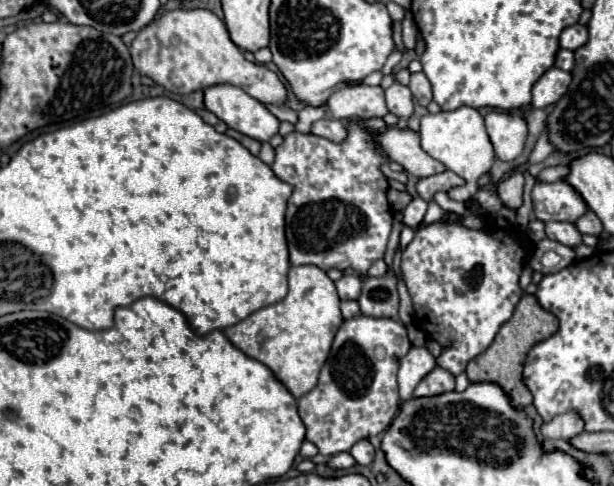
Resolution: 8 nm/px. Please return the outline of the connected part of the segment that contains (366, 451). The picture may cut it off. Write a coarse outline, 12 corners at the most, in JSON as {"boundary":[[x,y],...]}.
{"boundary":[[361,439],[349,453],[359,465],[371,465],[375,449]]}

